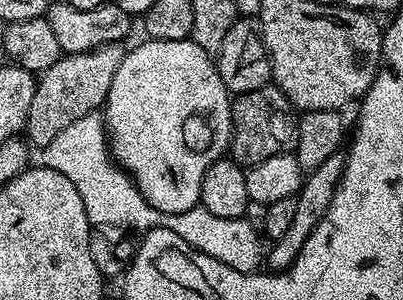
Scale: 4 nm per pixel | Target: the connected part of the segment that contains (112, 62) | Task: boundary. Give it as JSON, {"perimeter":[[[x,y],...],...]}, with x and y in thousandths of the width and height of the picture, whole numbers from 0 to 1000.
{"perimeter":[[[293,140],[258,147],[213,173],[176,173],[154,183],[136,220],[99,243],[87,327],[77,327],[77,367],[67,367],[60,450],[69,477],[84,497],[107,497],[164,420],[176,420],[176,407],[206,393],[206,380],[243,370],[270,320],[275,273],[285,273],[285,233],[295,233],[313,170],[313,150]]]}

